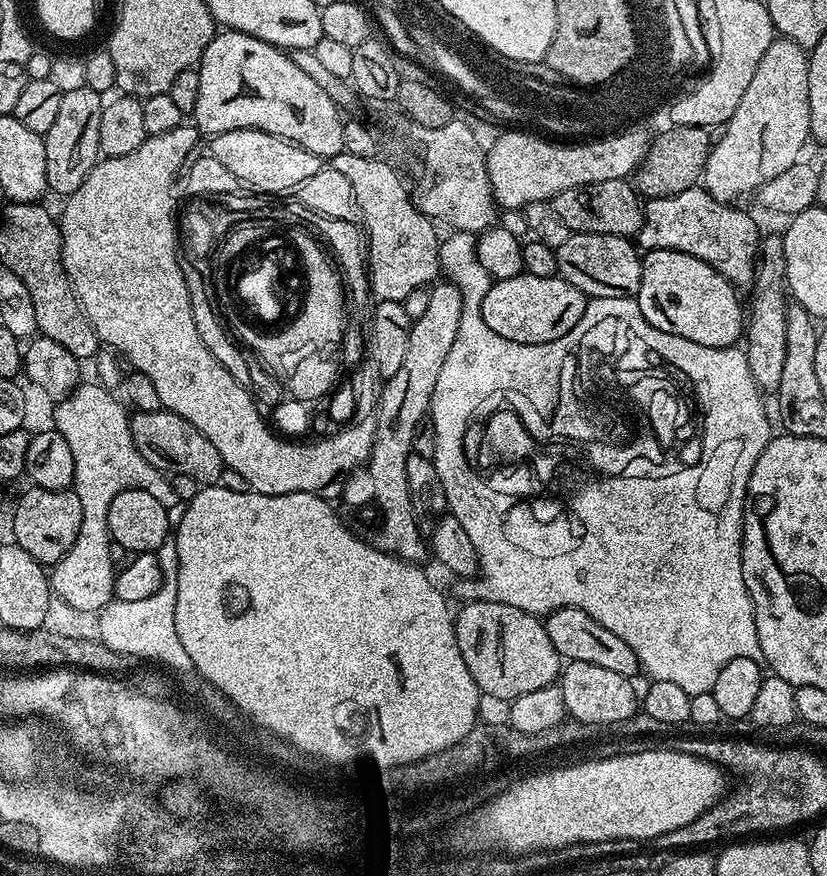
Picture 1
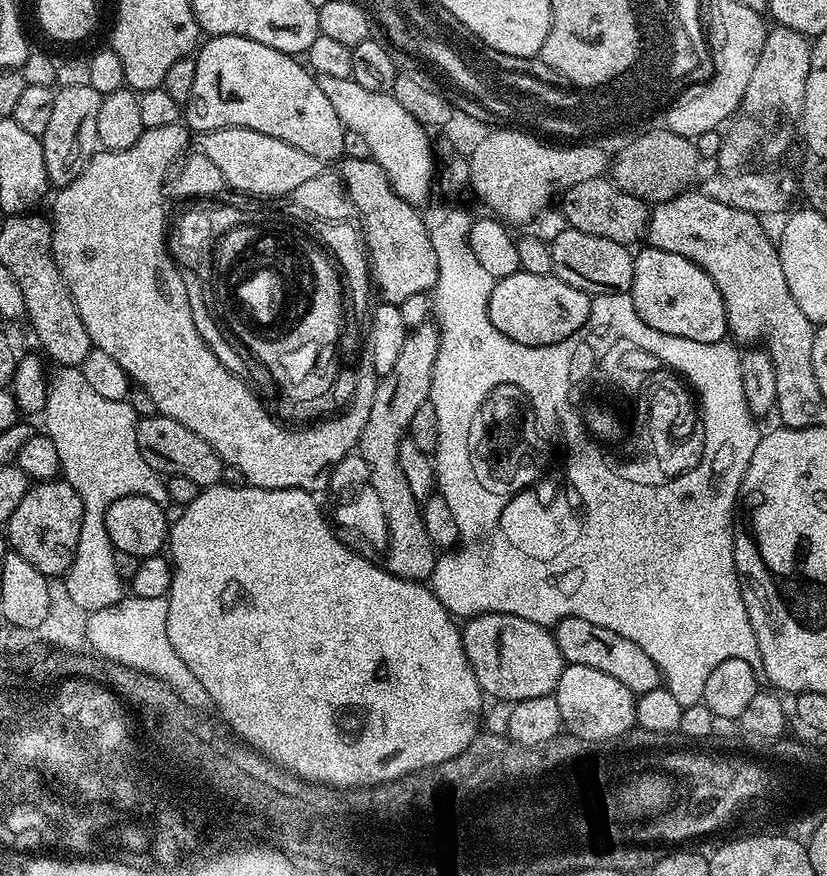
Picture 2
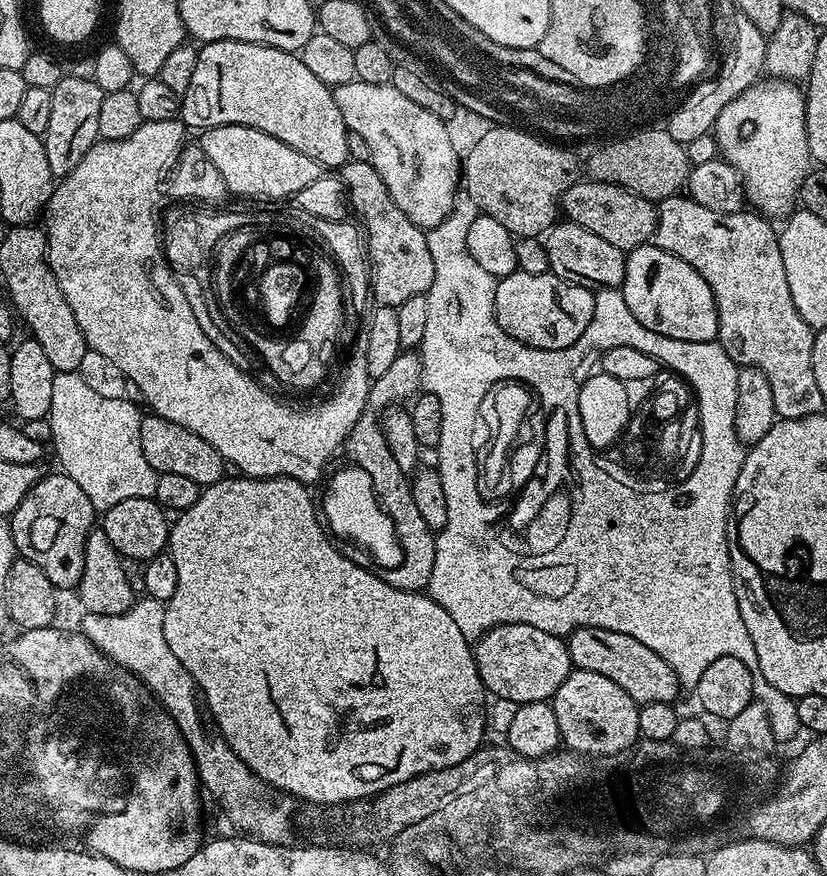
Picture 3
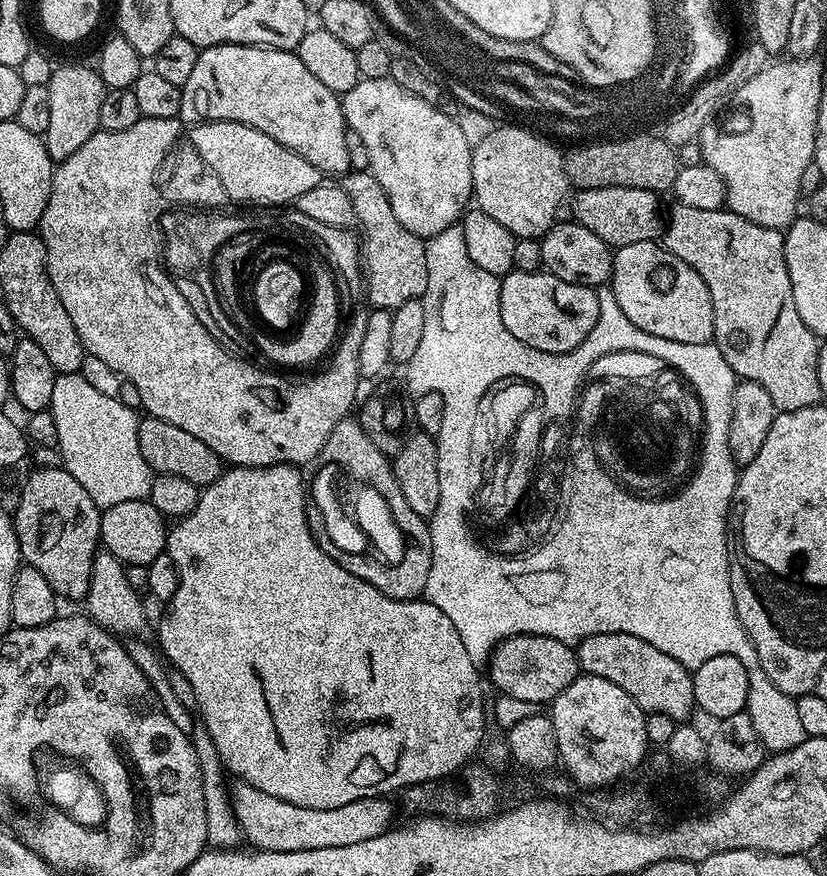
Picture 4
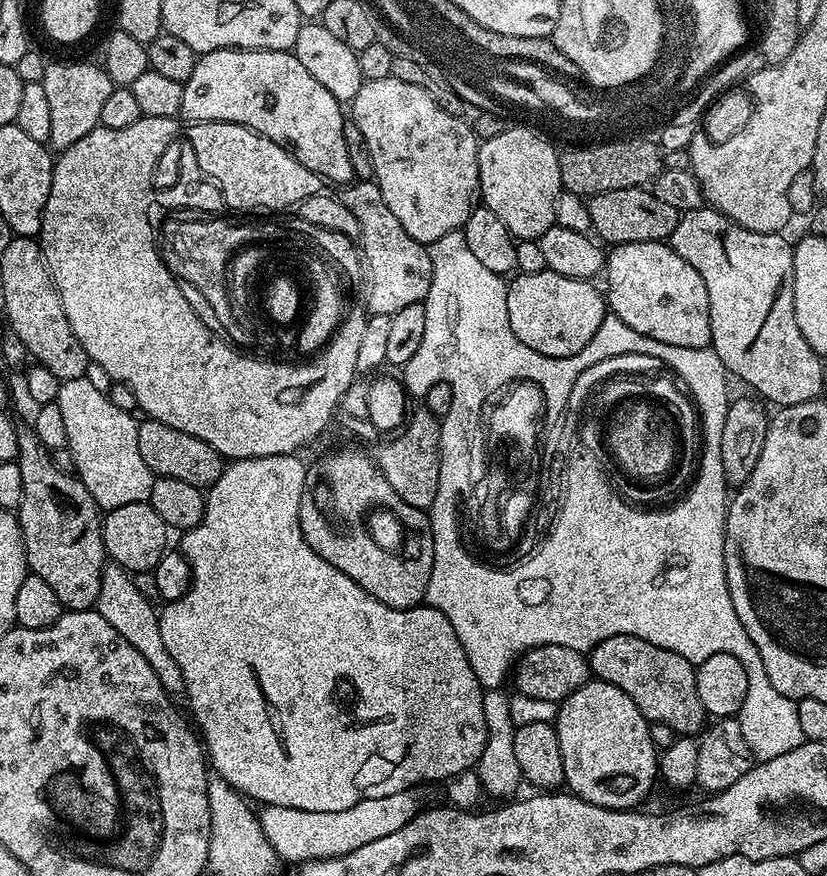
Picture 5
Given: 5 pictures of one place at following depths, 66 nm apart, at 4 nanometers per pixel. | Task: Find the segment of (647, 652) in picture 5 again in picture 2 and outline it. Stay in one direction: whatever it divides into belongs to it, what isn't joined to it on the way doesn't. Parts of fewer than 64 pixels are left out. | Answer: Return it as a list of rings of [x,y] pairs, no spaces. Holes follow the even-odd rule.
[[[567,616],[554,625],[554,635],[565,665],[577,664],[602,670],[602,674],[610,674],[610,678],[622,682],[622,686],[633,694],[661,687],[662,677],[658,666],[654,666],[654,662],[647,657],[646,650],[630,642],[630,638],[614,634],[614,630],[606,630],[606,626],[594,626],[594,622],[586,622],[586,618]]]

